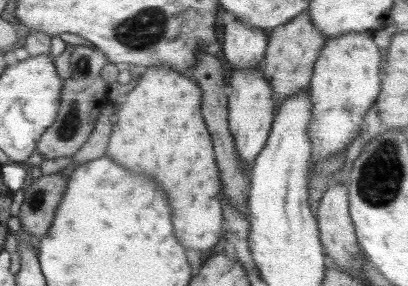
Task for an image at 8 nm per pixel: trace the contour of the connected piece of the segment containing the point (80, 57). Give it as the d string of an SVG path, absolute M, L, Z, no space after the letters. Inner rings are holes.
M86 45L74 46L73 52L70 54L72 76L70 79L64 79L58 115L56 115L52 125L40 136L36 145L44 159L72 157L88 140L92 130L94 130L101 108L99 103L103 98L106 98L107 92L109 92L108 84L101 77L102 69L107 63L100 50Z

